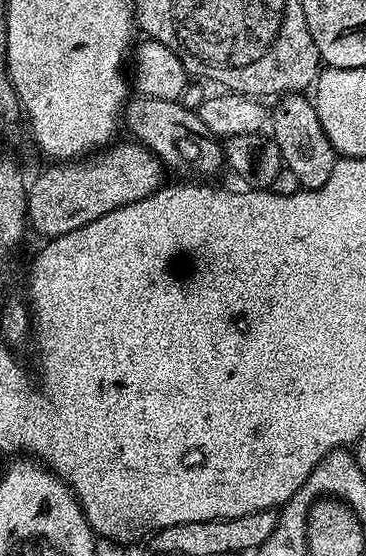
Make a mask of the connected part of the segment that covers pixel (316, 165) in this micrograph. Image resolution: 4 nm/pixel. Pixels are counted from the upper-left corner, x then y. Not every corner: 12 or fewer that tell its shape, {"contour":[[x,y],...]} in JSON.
{"contour":[[306,95],[274,101],[269,128],[304,189],[325,186],[337,155]]}

